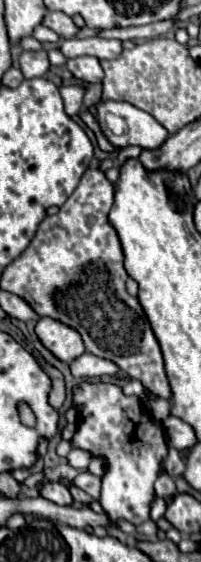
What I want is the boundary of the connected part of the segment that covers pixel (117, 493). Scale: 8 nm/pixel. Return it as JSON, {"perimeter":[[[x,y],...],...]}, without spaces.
{"perimeter":[[[112,383],[78,385],[74,389],[74,405],[80,411],[78,431],[72,439],[74,447],[90,451],[94,457],[104,457],[108,465],[102,479],[102,509],[112,519],[124,519],[134,525],[148,521],[154,501],[154,481],[162,471],[160,461],[168,453],[160,423],[144,411],[140,397],[126,397]]]}

